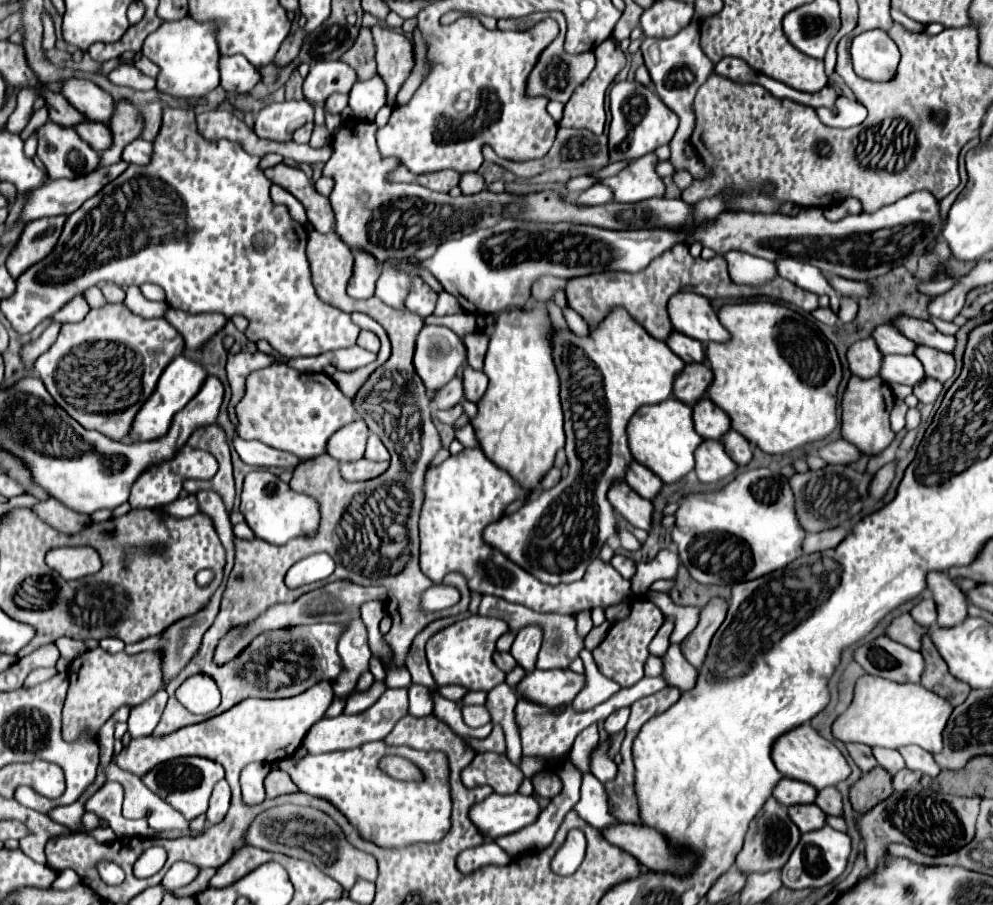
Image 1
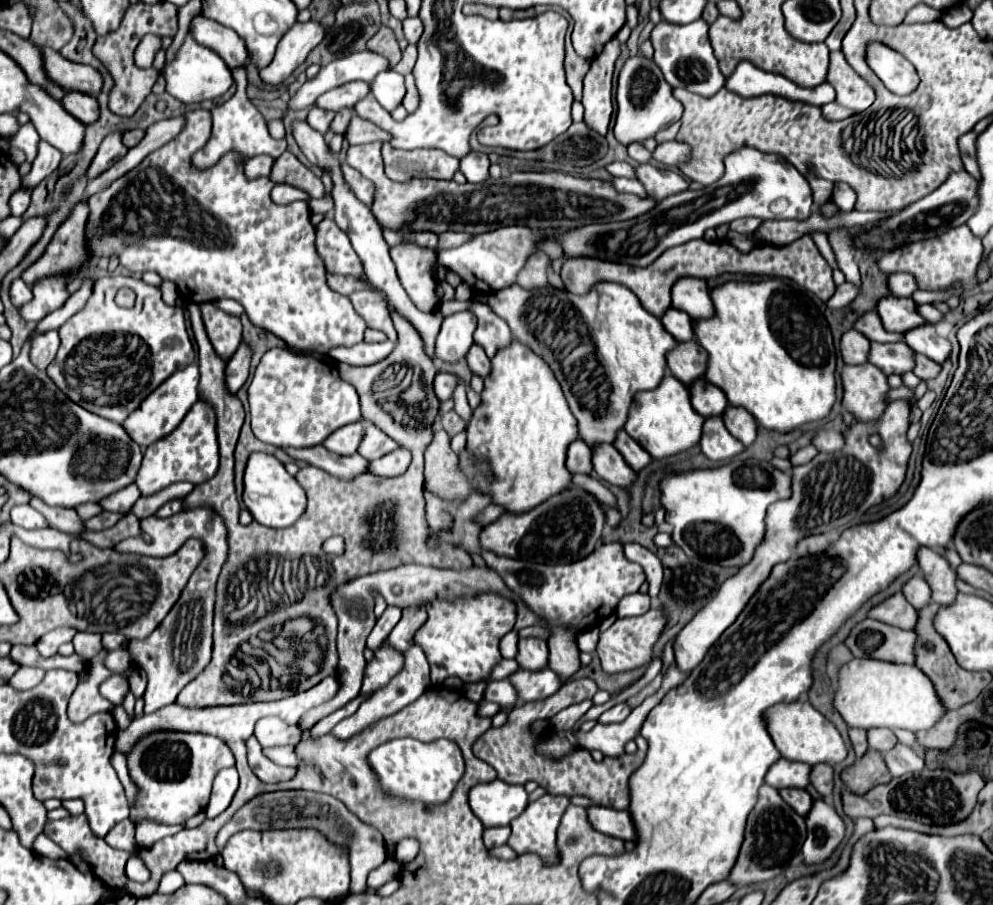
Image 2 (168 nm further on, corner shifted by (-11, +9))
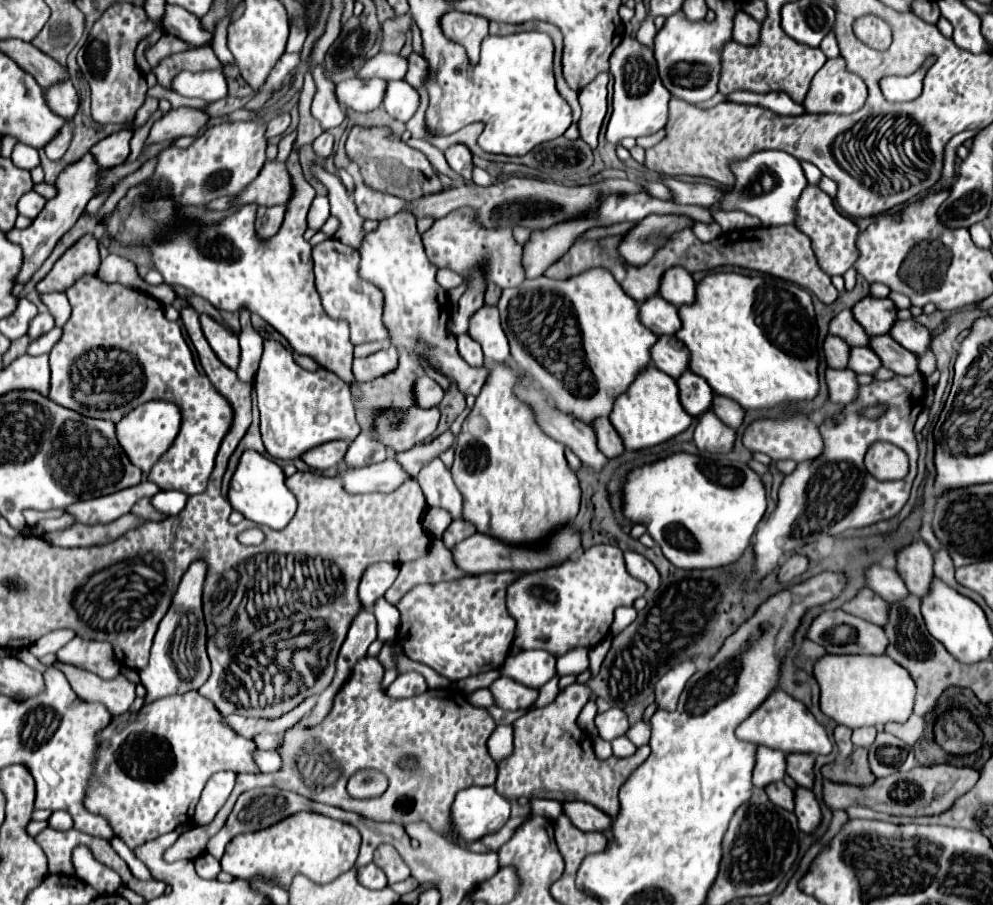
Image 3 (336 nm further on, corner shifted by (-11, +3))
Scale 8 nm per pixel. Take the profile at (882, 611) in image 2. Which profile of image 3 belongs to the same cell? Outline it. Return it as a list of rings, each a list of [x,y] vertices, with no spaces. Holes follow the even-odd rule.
[[[863,589],[859,591],[859,595],[849,601],[847,605],[843,605],[843,611],[861,617],[869,623],[875,623],[879,627],[885,627],[889,621],[889,611],[891,611],[891,603],[887,603],[885,599],[881,599],[875,591],[871,589]]]

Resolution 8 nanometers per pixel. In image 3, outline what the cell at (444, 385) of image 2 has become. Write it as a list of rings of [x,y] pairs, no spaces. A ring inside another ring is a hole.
[[[419,371],[419,383],[415,385],[417,391],[417,403],[421,409],[431,409],[431,407],[437,407],[439,401],[443,399],[443,389],[427,375],[423,375],[423,371]]]

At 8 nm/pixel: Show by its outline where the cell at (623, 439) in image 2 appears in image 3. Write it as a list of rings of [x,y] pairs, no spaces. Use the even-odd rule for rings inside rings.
[[[603,419],[603,423],[595,423],[595,433],[597,433],[597,443],[599,443],[599,449],[603,451],[605,457],[613,459],[613,457],[619,457],[625,453],[625,445],[623,445],[623,439],[619,437],[619,433],[615,431],[615,427]]]

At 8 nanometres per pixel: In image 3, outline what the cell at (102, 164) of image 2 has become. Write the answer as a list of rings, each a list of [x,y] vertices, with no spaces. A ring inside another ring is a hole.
[[[87,153],[83,159],[79,159],[77,163],[69,165],[67,169],[61,171],[61,175],[57,177],[57,195],[53,199],[49,199],[43,207],[43,211],[39,213],[39,217],[33,219],[33,223],[27,229],[11,229],[7,233],[7,239],[11,239],[11,243],[21,245],[23,249],[23,267],[15,277],[17,285],[23,285],[31,279],[31,275],[43,265],[43,261],[49,257],[49,253],[53,251],[55,243],[75,225],[75,221],[79,219],[79,215],[85,211],[85,205],[89,203],[91,197],[97,195],[99,189],[99,177],[103,173],[107,173],[109,167],[103,167],[95,161],[95,157],[91,153]]]

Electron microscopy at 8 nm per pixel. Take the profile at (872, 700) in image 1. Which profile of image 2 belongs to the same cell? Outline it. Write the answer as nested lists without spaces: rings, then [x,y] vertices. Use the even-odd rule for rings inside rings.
[[[851,659],[839,669],[839,685],[835,689],[835,709],[849,727],[871,729],[907,729],[921,731],[933,727],[945,713],[927,675],[915,665],[893,665],[875,659]]]

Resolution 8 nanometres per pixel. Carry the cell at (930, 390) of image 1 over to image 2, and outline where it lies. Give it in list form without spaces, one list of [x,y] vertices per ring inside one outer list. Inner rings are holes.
[[[915,355],[915,369],[913,369],[913,373],[919,377],[919,379],[925,379],[925,381],[929,381],[929,379],[933,379],[933,377],[937,377],[937,373],[941,371],[941,365],[939,363],[935,363],[935,361],[931,361],[929,357],[923,357],[923,355]]]

